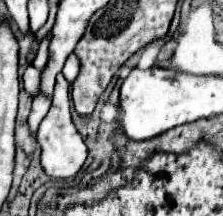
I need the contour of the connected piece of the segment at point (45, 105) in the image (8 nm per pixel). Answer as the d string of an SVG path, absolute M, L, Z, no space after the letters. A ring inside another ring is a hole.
M39 95L32 101L32 108L28 117L28 126L31 129L31 134L36 137L36 132L40 122L50 109L52 98Z

